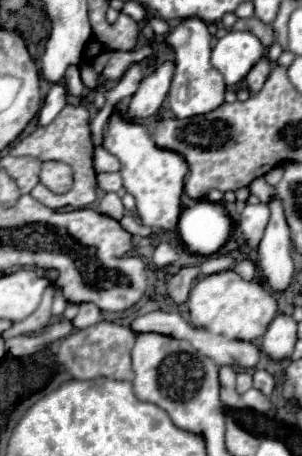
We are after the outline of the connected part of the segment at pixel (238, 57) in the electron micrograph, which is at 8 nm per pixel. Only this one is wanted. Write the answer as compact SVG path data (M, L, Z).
M228 31L212 49L212 65L224 75L228 87L242 81L250 67L266 55L260 39L250 31Z

